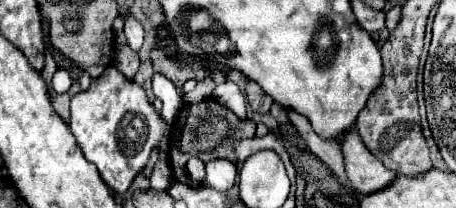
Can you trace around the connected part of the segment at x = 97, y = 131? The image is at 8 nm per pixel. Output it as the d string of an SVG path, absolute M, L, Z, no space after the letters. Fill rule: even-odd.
M107 74L93 78L89 90L71 98L69 128L85 158L97 166L105 184L115 192L125 192L131 186L135 176L149 162L153 148L171 134L171 124L153 108L137 82L125 78L121 78L121 82L109 82Z

